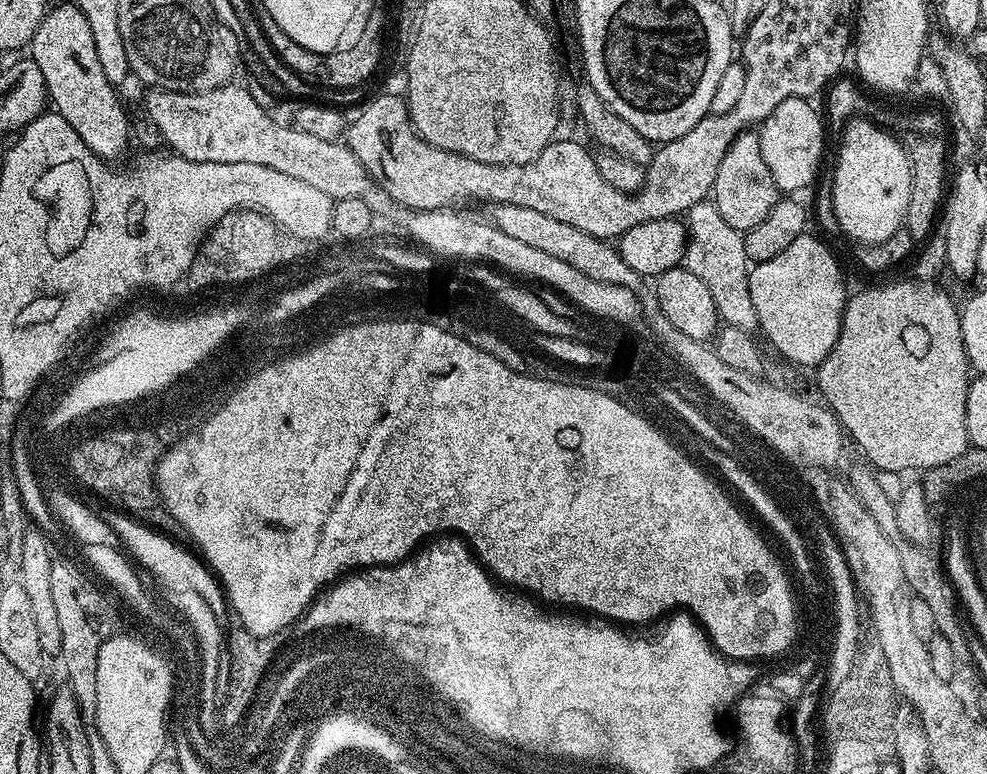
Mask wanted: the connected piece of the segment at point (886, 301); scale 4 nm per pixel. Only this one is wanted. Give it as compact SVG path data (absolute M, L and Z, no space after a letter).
M908 278L908 280L896 280L893 284L876 284L873 288L862 289L861 292L853 291L844 305L844 317L840 323L838 342L834 342L830 354L819 364L818 371L815 373L815 375L817 374L816 380L820 383L821 394L819 393L819 395L822 397L823 403L827 404L835 416L839 418L840 424L850 437L851 443L857 449L860 447L864 451L865 457L863 456L863 459L873 469L890 470L901 474L909 474L908 472L914 471L915 468L933 470L963 456L970 447L968 431L966 430L966 398L970 383L970 375L968 376L970 365L964 345L962 326L960 325L961 309L938 285L940 284L936 282Z

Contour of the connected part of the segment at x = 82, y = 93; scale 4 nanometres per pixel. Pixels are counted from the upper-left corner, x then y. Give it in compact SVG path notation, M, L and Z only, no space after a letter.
M70 2L49 7L34 34L30 51L30 59L42 70L51 107L74 126L74 134L86 142L91 152L112 162L128 144L128 116L116 97L117 89L102 74L102 62L98 62L86 14Z

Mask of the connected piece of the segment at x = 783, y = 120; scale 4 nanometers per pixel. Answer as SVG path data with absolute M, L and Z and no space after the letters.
M786 98L786 102L779 104L759 125L758 135L762 158L766 158L766 166L781 193L800 194L796 192L810 187L815 182L816 175L820 172L820 159L824 156L824 132L826 133L826 124L821 113L819 116L812 102L805 98Z

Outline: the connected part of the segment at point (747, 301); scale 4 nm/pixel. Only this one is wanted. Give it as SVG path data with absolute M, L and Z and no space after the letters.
M712 202L696 204L687 209L686 227L688 246L684 249L683 267L706 282L710 298L714 298L716 315L724 324L732 324L736 328L755 333L758 325L754 302L750 299L750 261L743 235L734 230L734 226L730 226L730 222L722 218L722 214L718 214L715 203Z

